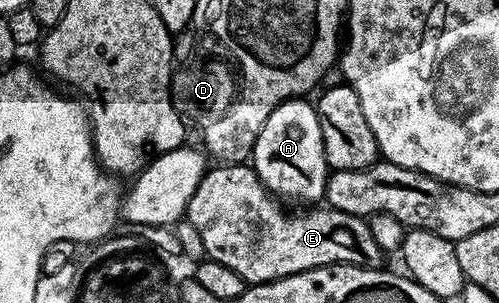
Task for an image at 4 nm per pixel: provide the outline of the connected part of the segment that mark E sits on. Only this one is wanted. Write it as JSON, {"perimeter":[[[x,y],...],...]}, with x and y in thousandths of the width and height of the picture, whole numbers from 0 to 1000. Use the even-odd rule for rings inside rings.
{"perimeter":[[[483,535],[415,558],[381,653],[373,719],[403,772],[415,855],[445,865],[445,878],[461,878],[461,891],[483,911],[497,944],[539,937],[543,924],[563,924],[567,911],[587,911],[623,884],[641,884],[649,871],[715,871],[719,884],[760,888],[772,881],[774,838],[758,799],[749,799],[749,772],[741,772],[731,716],[693,706],[655,680],[625,680],[609,693],[617,700],[575,700],[561,683],[569,680],[523,601],[511,554]]]}

